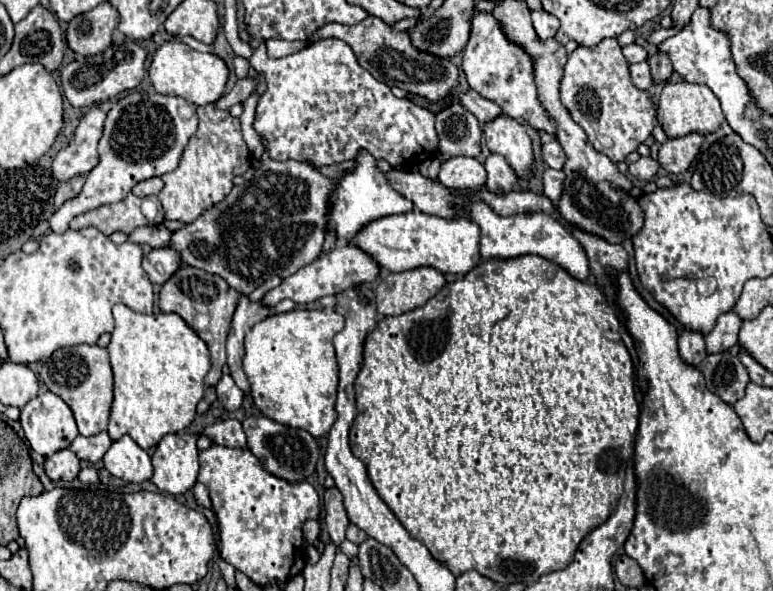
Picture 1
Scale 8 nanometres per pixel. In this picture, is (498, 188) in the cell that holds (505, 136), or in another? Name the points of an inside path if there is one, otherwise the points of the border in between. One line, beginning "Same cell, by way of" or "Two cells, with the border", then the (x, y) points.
Two cells, with the border (490, 153), (504, 156), (509, 166), (513, 167), (513, 170), (515, 170), (520, 179)

